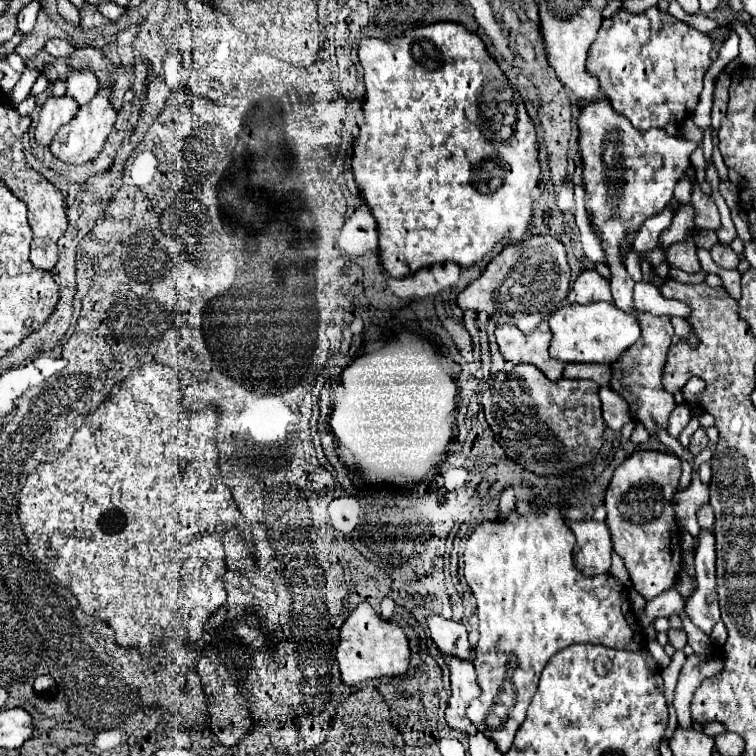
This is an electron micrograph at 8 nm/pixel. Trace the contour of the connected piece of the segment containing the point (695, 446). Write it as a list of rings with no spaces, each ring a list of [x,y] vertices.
[[[698,428],[698,430],[692,434],[692,438],[690,438],[690,446],[688,446],[688,450],[690,450],[694,456],[698,456],[706,446],[708,446],[706,430],[704,430],[704,428]]]

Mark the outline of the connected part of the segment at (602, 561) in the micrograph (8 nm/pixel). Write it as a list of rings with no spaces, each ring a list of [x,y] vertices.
[[[580,520],[570,524],[578,544],[574,548],[576,568],[584,576],[606,574],[612,566],[612,538],[604,522]]]

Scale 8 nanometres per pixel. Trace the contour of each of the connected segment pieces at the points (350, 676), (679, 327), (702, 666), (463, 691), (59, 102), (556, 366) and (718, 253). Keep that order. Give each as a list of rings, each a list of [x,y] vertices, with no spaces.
[[[362,602],[340,628],[336,660],[340,666],[342,682],[348,686],[372,678],[402,676],[410,664],[410,640],[396,622],[382,620],[368,602]]]
[[[672,318],[672,324],[674,324],[674,330],[676,330],[678,338],[686,336],[686,340],[688,340],[690,344],[696,344],[696,342],[698,342],[694,330],[688,328],[688,320],[686,320],[686,318]]]
[[[692,654],[686,658],[686,664],[682,666],[674,692],[674,708],[678,714],[680,728],[684,730],[692,728],[692,718],[690,718],[692,692],[702,684],[702,680],[714,676],[718,670],[720,670],[720,658],[716,654]]]
[[[448,658],[448,668],[450,668],[452,694],[448,698],[446,722],[454,730],[476,728],[472,722],[468,722],[468,716],[466,716],[466,708],[468,708],[470,700],[480,694],[474,666],[472,666],[472,662],[466,662],[466,660]]]
[[[48,96],[46,102],[40,106],[40,118],[36,126],[36,140],[42,146],[48,146],[52,142],[52,136],[58,132],[58,128],[66,122],[70,122],[78,112],[76,100],[70,96]]]
[[[502,324],[494,334],[504,360],[510,360],[514,364],[530,362],[538,366],[550,380],[558,380],[562,376],[564,362],[554,360],[548,354],[548,344],[552,340],[550,330],[534,330],[530,334],[524,334],[514,324]]]
[[[718,242],[712,250],[710,250],[710,254],[712,254],[712,260],[720,266],[720,268],[728,268],[728,270],[734,270],[736,266],[738,266],[738,256],[734,254],[734,250],[728,246],[728,244],[722,244],[722,242]]]

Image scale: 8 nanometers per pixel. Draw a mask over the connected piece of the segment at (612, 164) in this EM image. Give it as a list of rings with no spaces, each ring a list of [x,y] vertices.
[[[602,96],[582,108],[578,116],[578,130],[582,184],[588,194],[586,210],[602,240],[602,250],[610,268],[610,290],[614,304],[632,314],[634,280],[620,258],[626,252],[622,246],[630,234],[636,234],[648,218],[662,212],[672,200],[674,186],[690,168],[690,154],[698,144],[674,138],[664,128],[638,132],[632,124],[628,124],[628,120],[624,120],[624,116],[616,116],[608,100]]]

